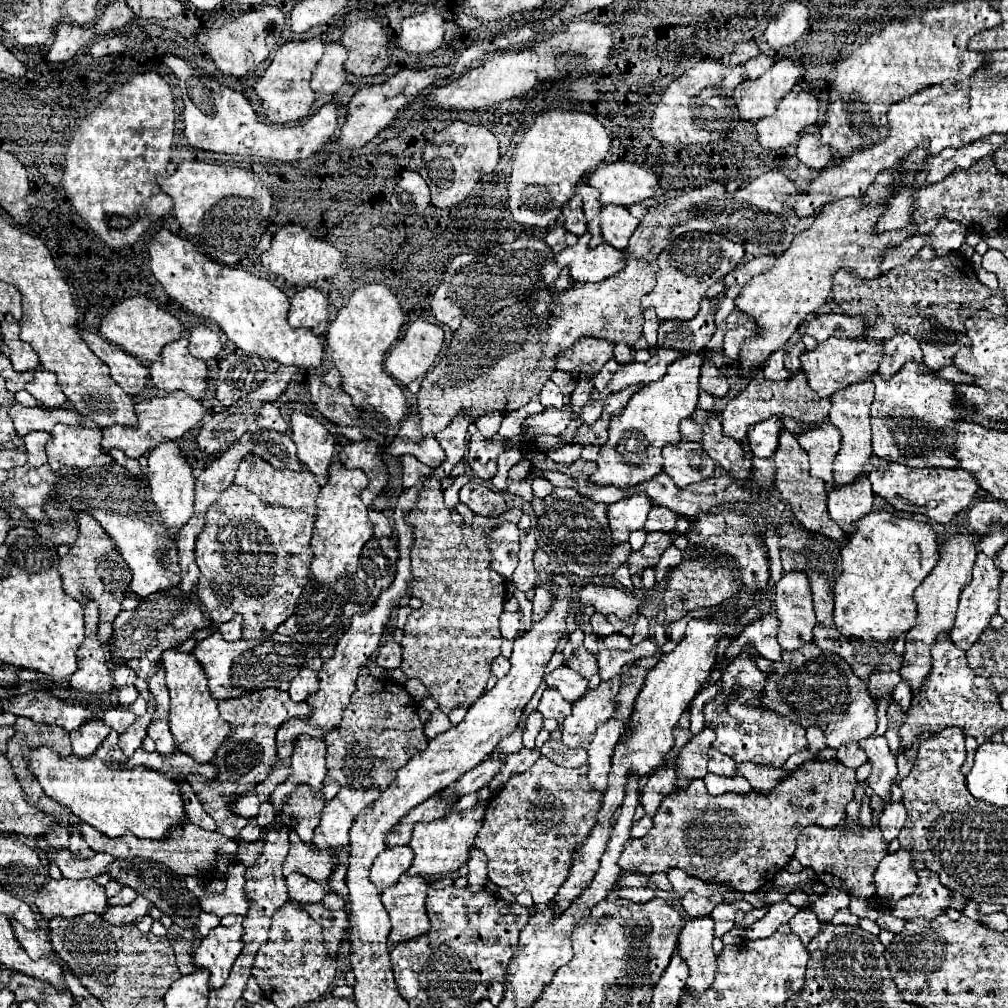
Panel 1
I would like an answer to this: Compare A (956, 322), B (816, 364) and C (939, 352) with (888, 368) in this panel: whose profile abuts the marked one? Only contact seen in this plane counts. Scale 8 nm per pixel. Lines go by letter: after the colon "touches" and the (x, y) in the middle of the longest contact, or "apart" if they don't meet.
A: touches (904, 333)
B: touches (882, 357)
C: touches (922, 352)

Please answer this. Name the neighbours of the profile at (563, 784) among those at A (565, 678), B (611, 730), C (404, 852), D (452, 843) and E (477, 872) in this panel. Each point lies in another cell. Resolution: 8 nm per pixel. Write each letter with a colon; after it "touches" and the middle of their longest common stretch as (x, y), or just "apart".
A: apart
B: touches (589, 781)
C: apart
D: touches (481, 823)
E: touches (485, 857)

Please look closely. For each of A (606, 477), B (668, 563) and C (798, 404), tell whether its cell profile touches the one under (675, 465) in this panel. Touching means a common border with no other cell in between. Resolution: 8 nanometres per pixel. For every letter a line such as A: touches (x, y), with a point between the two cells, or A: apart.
A: touches (663, 456)
B: apart
C: apart

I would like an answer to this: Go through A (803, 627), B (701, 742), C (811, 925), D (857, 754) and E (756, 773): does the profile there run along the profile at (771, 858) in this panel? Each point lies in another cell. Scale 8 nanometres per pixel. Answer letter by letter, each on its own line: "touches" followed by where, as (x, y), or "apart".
A: apart
B: touches (688, 783)
C: apart
D: touches (844, 764)
E: touches (773, 788)

